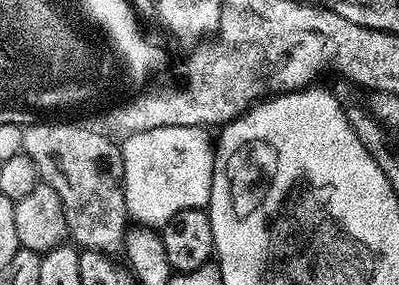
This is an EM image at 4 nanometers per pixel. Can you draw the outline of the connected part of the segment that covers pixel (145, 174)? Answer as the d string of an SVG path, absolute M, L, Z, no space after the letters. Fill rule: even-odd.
M162 126L126 136L121 143L123 192L128 216L147 229L162 229L185 209L206 208L214 157L210 132L199 126Z

